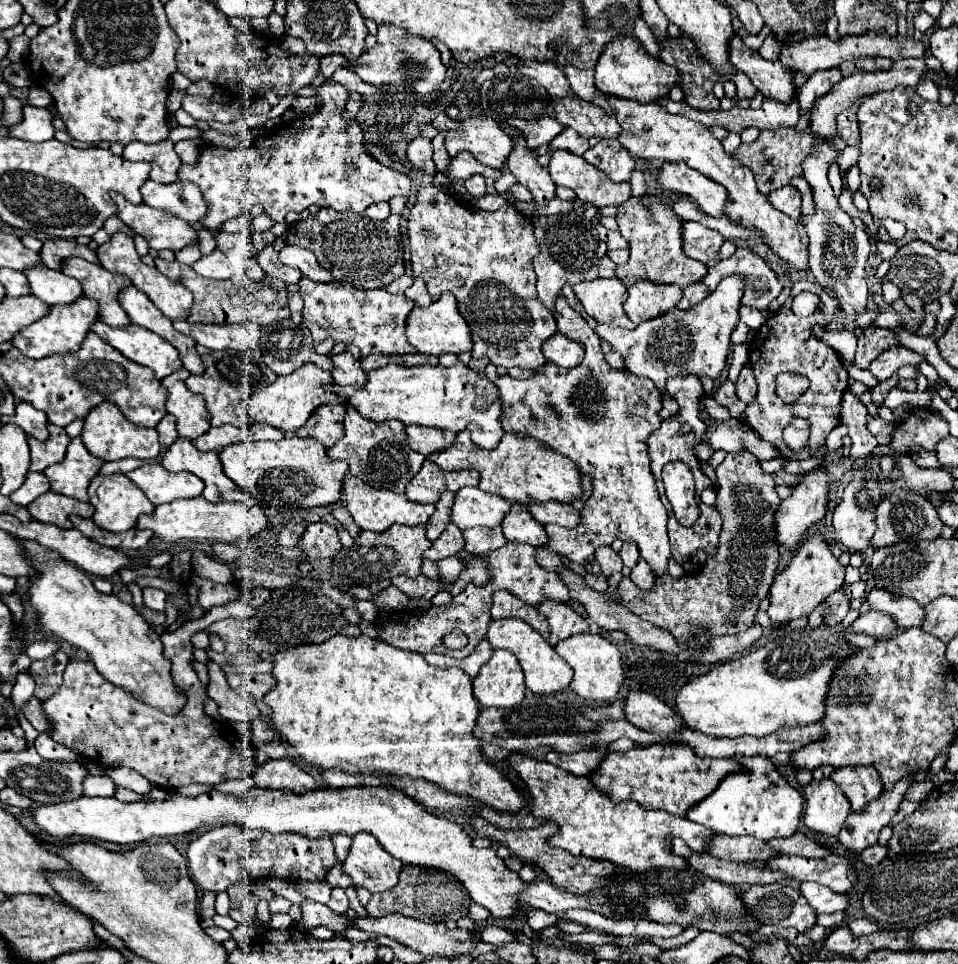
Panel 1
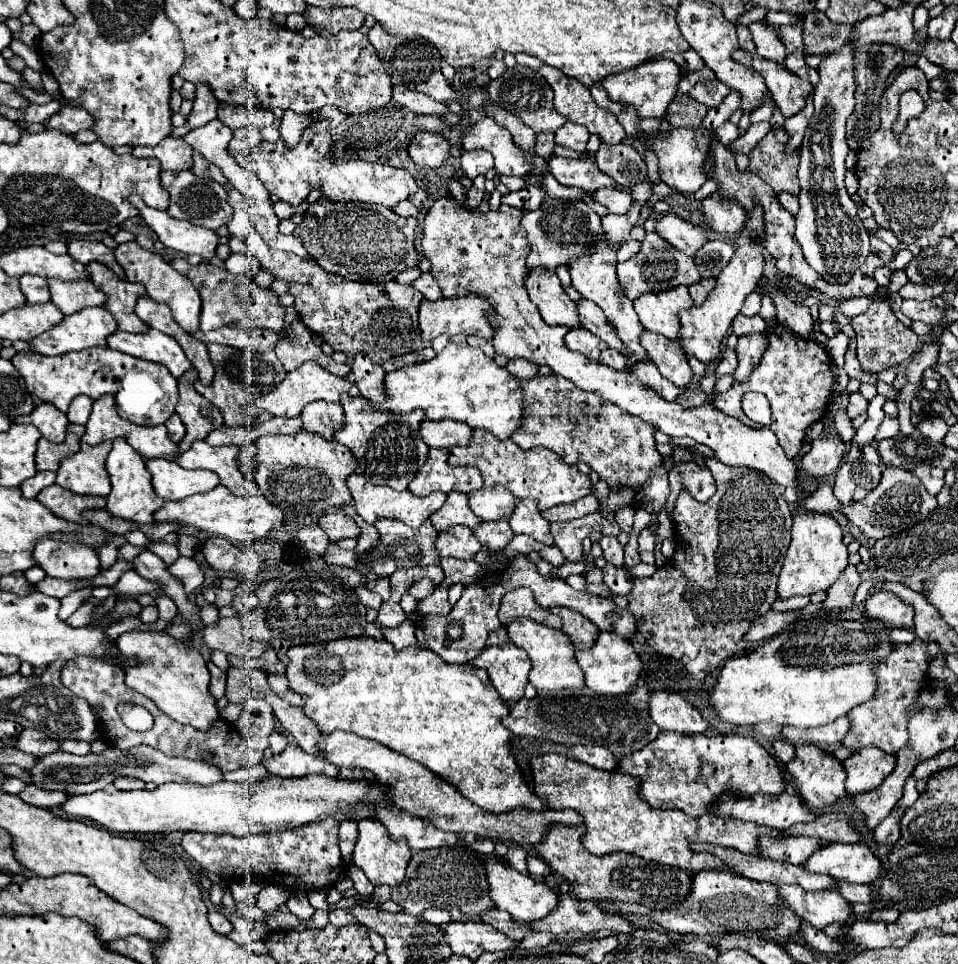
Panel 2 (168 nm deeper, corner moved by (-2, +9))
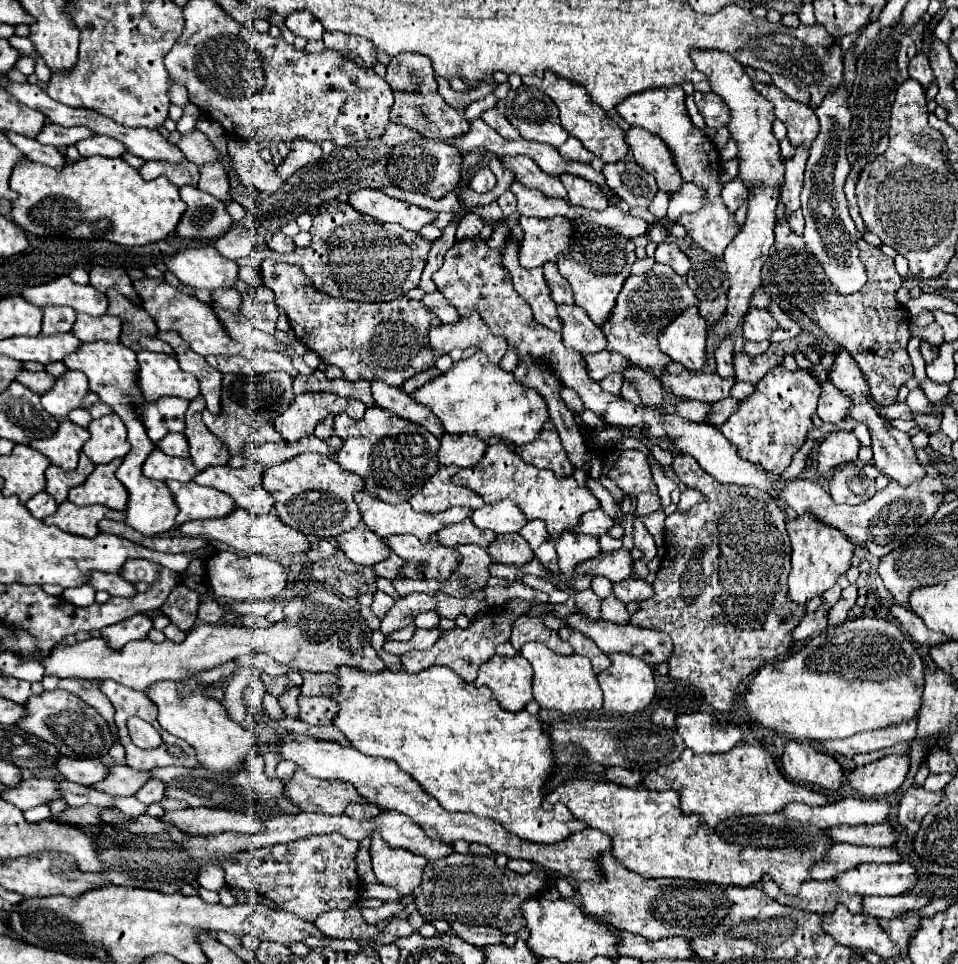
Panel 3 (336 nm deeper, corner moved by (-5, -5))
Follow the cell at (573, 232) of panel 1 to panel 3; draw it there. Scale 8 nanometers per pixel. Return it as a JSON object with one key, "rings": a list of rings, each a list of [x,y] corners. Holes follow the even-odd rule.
{"rings":[[[521,215],[517,221],[523,229],[519,251],[521,267],[541,267],[545,261],[557,261],[559,253],[569,251],[569,241],[573,237],[573,223],[569,219],[559,215],[553,219]]]}

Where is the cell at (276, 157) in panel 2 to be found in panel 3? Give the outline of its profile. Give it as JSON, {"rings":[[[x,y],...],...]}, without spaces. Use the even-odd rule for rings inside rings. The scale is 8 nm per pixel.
{"rings":[[[359,189],[349,195],[349,205],[383,223],[397,223],[407,231],[421,231],[425,225],[435,221],[435,213],[401,199],[393,199],[383,195],[377,189]]]}

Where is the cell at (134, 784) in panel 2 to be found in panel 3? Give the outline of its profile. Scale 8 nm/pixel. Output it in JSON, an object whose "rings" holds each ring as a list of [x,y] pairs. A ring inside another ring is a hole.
{"rings":[[[149,779],[135,795],[139,801],[151,805],[157,803],[161,799],[165,799],[165,783],[161,783],[161,779]]]}

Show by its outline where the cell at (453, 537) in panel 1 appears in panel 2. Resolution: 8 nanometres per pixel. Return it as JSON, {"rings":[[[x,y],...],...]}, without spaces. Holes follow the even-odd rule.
{"rings":[[[464,525],[440,531],[438,539],[436,539],[436,551],[440,557],[472,559],[474,553],[478,553],[480,549],[482,549],[482,545],[472,535],[472,531],[466,529]]]}

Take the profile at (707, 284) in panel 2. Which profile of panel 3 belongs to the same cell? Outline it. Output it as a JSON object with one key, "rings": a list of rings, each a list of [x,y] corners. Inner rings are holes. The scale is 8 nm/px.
{"rings":[[[727,293],[721,294],[715,301],[703,301],[699,305],[699,311],[707,323],[719,321],[727,311]]]}

